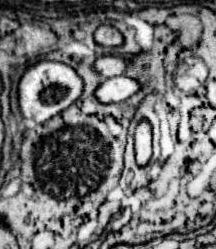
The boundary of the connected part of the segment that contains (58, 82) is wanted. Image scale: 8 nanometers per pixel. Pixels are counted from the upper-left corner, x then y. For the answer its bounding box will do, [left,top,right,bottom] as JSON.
[18,60,84,122]

